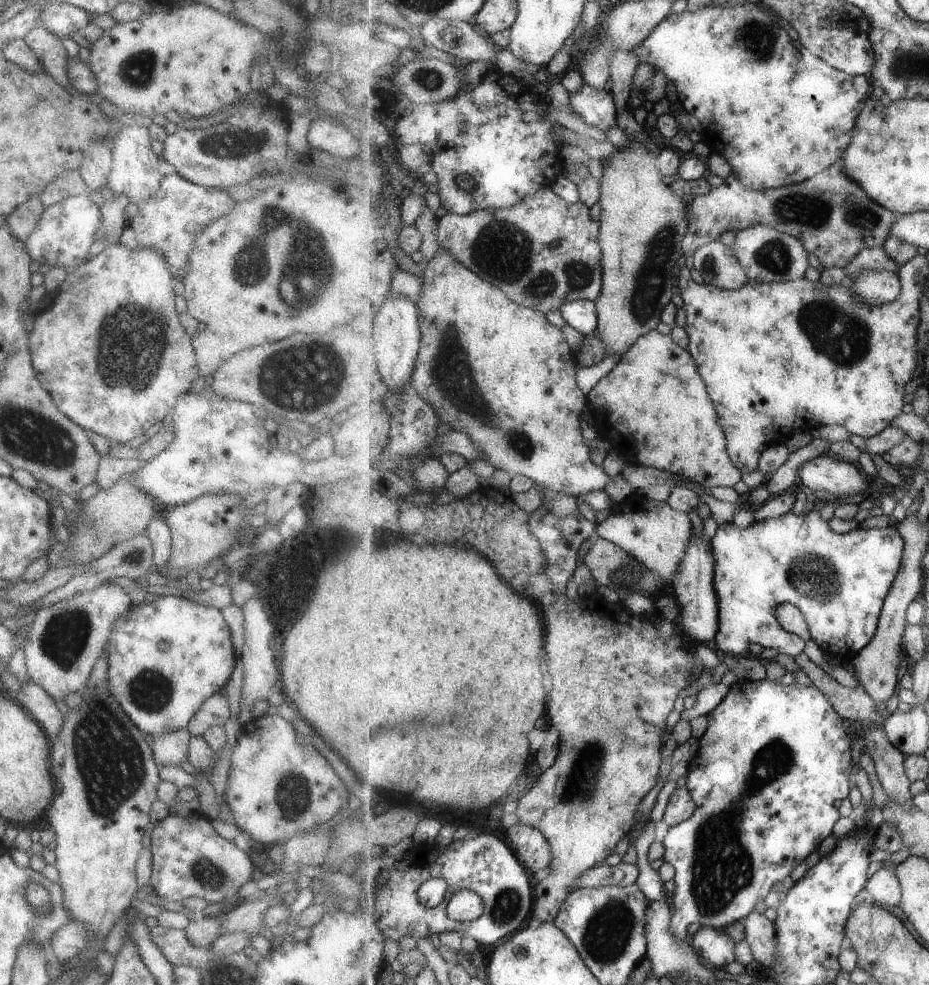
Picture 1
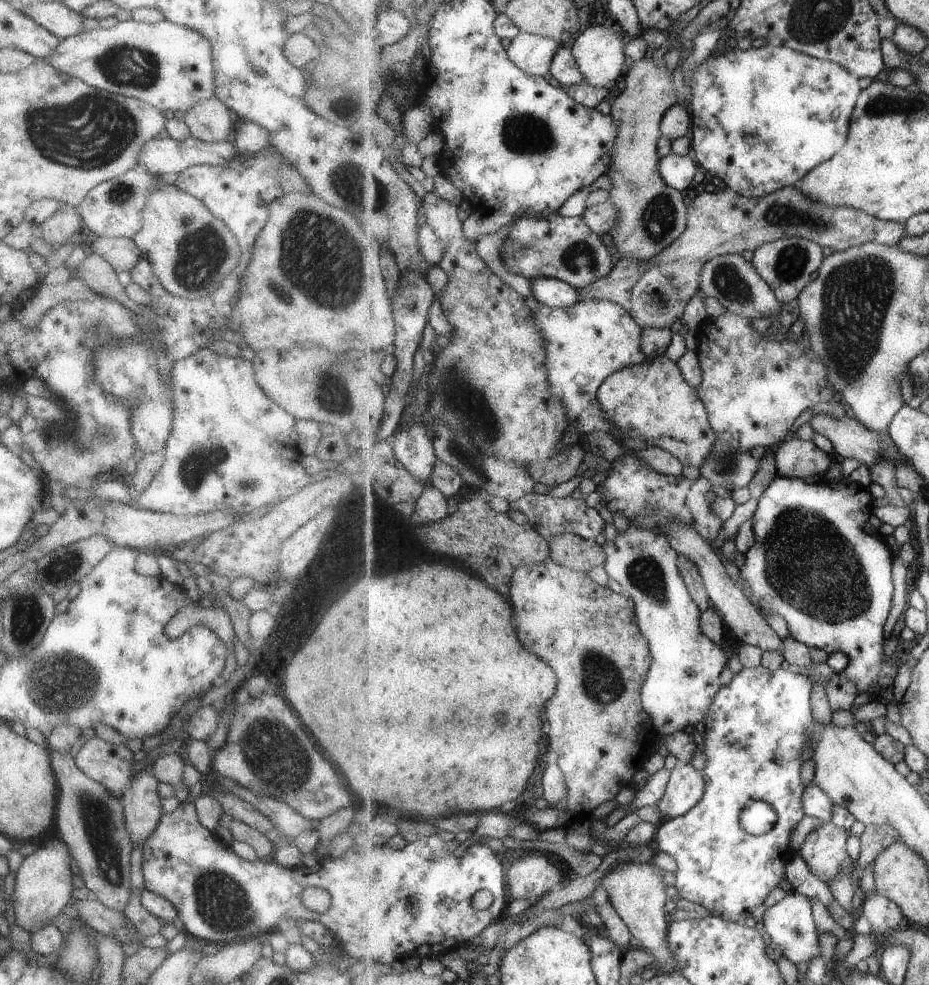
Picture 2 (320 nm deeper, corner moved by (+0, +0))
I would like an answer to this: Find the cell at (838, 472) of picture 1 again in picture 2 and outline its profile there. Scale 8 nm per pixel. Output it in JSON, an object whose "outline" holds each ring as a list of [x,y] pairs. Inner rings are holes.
{"outline":[[[797,435],[783,441],[774,456],[777,476],[808,480],[823,476],[833,461],[812,440],[804,441]]]}

